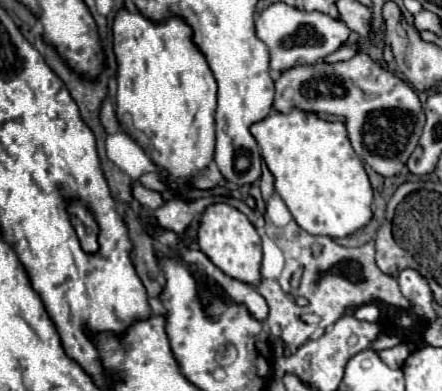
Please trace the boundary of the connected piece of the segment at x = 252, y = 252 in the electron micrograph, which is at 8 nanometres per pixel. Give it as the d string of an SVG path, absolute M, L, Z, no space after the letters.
M214 204L206 208L198 226L198 246L200 250L230 278L236 278L244 284L260 284L260 264L262 264L262 244L256 228L250 220L236 208L228 204Z

